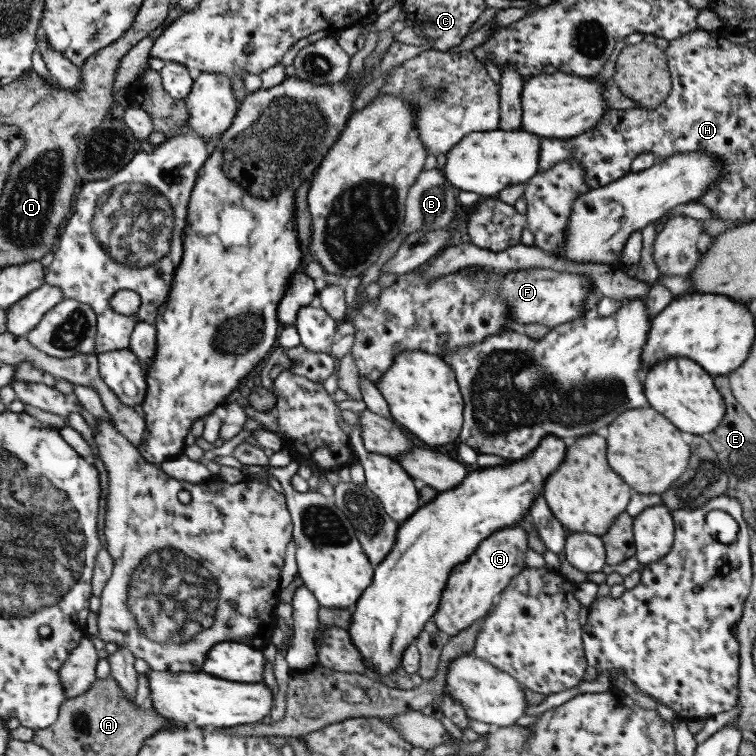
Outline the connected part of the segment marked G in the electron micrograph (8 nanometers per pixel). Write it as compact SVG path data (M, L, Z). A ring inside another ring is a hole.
M517 526L500 528L481 541L467 560L451 570L447 584L433 614L433 623L443 634L453 636L473 622L485 617L495 604L495 598L507 587L513 576L525 566L526 532Z

